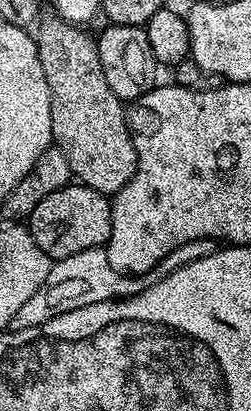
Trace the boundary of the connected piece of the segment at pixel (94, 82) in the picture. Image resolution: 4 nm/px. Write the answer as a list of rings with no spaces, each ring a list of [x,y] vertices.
[[[42,18],[41,28],[35,31],[35,49],[39,53],[41,74],[47,77],[49,86],[49,130],[51,139],[67,157],[70,172],[77,175],[82,184],[101,192],[106,197],[116,195],[137,171],[137,151],[133,148],[133,136],[129,133],[126,104],[115,93],[103,77],[103,65],[99,65],[97,40],[88,35],[84,26],[68,23],[66,19]]]

